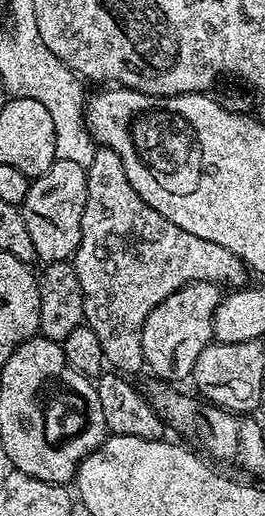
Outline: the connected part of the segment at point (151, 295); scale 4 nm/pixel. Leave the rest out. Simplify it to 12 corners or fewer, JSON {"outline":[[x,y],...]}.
{"outline":[[97,147],[74,267],[107,367],[145,367],[142,330],[194,282],[245,283]]}

